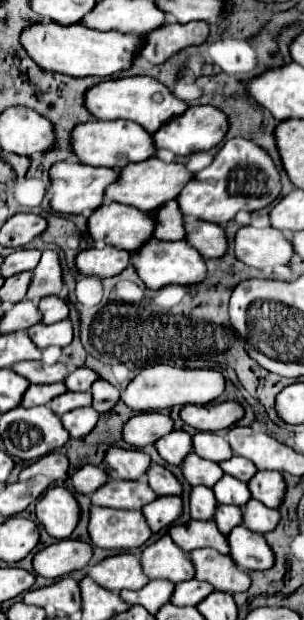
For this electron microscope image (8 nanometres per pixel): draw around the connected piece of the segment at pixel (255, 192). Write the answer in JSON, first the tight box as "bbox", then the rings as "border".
{"bbox":[177,138,281,224],"border":[[[231,138],[223,144],[213,162],[197,172],[195,178],[191,178],[191,182],[179,192],[177,204],[183,214],[219,224],[229,222],[239,210],[251,212],[267,208],[281,196],[279,172],[267,152],[261,152],[261,148],[251,144],[251,140]]]}

